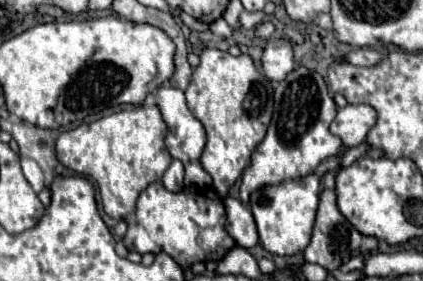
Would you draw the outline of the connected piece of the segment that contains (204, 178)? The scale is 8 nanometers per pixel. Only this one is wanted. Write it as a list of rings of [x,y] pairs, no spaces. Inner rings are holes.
[[[161,85],[157,89],[157,105],[161,109],[161,115],[169,127],[167,131],[167,137],[165,137],[165,145],[171,153],[173,159],[179,159],[183,161],[185,165],[185,185],[199,185],[199,187],[209,187],[211,185],[211,177],[207,171],[203,171],[201,167],[201,153],[203,153],[203,147],[205,147],[205,129],[201,125],[199,119],[193,117],[193,113],[187,109],[187,101],[185,101],[185,93],[181,89],[175,89],[171,85]]]

